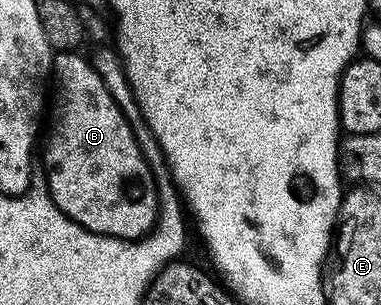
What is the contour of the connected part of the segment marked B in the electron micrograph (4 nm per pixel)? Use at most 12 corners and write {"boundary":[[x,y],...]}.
{"boundary":[[80,52],[52,59],[46,185],[95,234],[143,238],[148,159]]}

